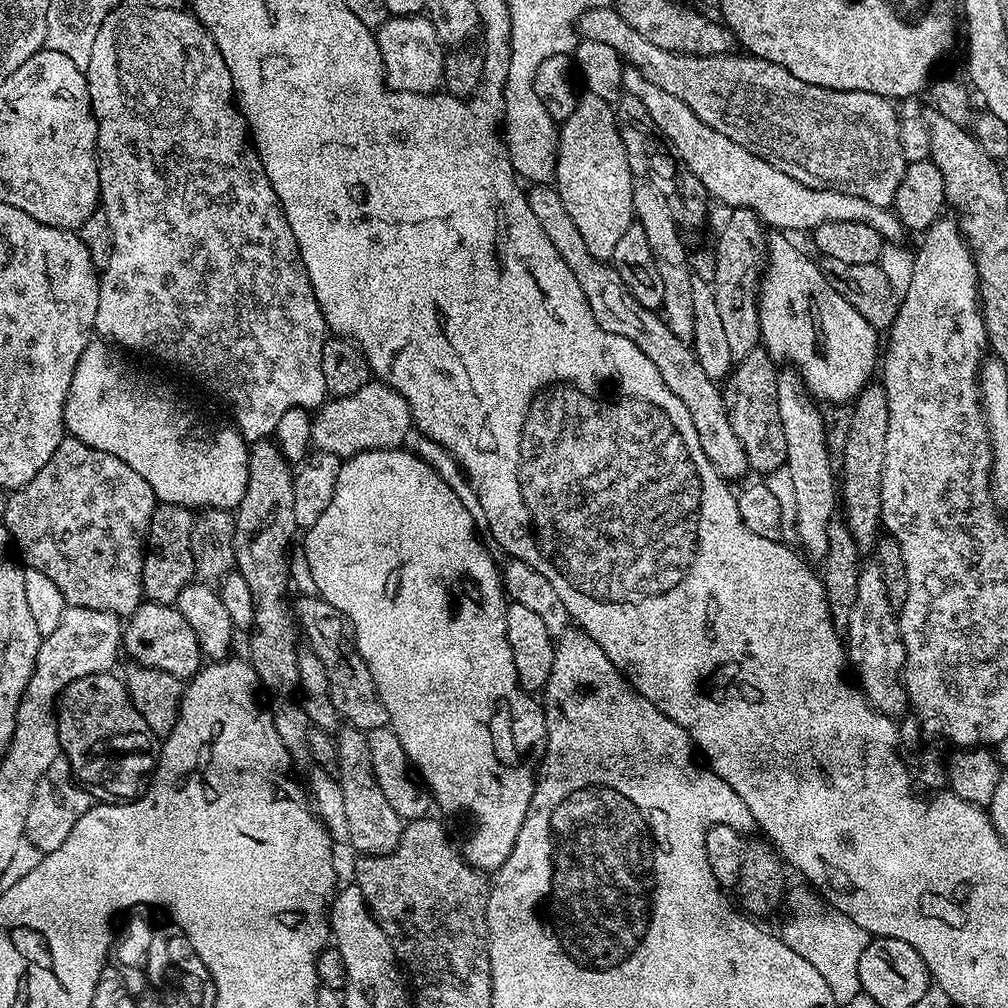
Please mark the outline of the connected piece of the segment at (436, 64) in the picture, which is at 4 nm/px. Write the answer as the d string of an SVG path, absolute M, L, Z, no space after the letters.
M427 15L393 16L382 27L375 29L374 35L382 54L384 83L395 92L426 96L435 93L445 83L446 45Z

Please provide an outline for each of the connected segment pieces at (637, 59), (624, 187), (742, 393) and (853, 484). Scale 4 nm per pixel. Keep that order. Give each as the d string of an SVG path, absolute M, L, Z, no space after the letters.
M611 6L591 8L581 14L578 32L583 39L614 46L625 65L640 70L646 82L654 82L654 86L666 90L666 94L674 94L674 98L686 102L686 106L690 106L690 110L694 110L706 126L718 130L718 134L726 134L730 142L738 142L738 146L770 162L770 166L782 170L782 174L790 174L790 178L811 188L829 188L864 198L874 206L888 208L894 202L904 177L906 161L900 145L897 105L887 96L814 86L810 82L802 82L802 78L794 78L790 70L774 66L774 62L747 54L687 56L685 52L662 50L662 46L654 46L654 42L642 38L642 34L638 34L638 30L634 30L634 26L630 26L626 18L619 16Z
M585 91L577 99L574 114L559 125L554 187L562 198L562 206L566 206L566 214L570 214L570 222L578 226L586 250L596 260L611 261L618 238L634 223L634 177L613 105L593 92Z
M764 347L750 350L746 358L742 358L728 373L722 384L724 393L724 405L726 406L726 418L730 420L730 426L738 442L742 442L742 450L746 450L746 462L754 473L767 474L783 469L788 463L786 458L786 434L782 431L782 417L778 415L778 375L777 361L769 356Z
M883 383L867 384L851 401L850 407L850 434L842 453L844 461L838 464L838 496L842 501L842 519L848 525L857 548L867 550L875 545L882 528L880 491L882 470L886 466L886 430L890 427L890 406Z

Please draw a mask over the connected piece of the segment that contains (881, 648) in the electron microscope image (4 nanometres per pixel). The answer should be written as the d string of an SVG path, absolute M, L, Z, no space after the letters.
M874 562L865 563L860 569L858 599L850 610L850 622L846 629L846 660L851 671L852 668L856 671L854 680L864 699L876 712L896 718L909 711L908 695L902 679L904 643L900 637L900 621L890 606L890 598L886 598L882 570Z

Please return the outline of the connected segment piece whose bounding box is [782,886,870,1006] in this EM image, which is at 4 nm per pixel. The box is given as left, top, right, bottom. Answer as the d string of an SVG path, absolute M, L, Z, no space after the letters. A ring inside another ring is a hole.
M792 886L787 889L786 908L788 906L790 911L796 913L789 918L788 925L782 931L782 939L786 946L790 946L790 950L794 950L794 954L802 954L802 958L806 958L806 962L810 962L810 966L814 966L814 970L826 978L837 1005L842 1006L857 994L858 958L862 958L862 950L866 950L870 937L866 930L862 930L862 926L858 926L858 922L850 922L850 918L841 912L834 914L833 909L826 906L811 887L803 887ZM828 936L832 936L832 952L824 948Z

